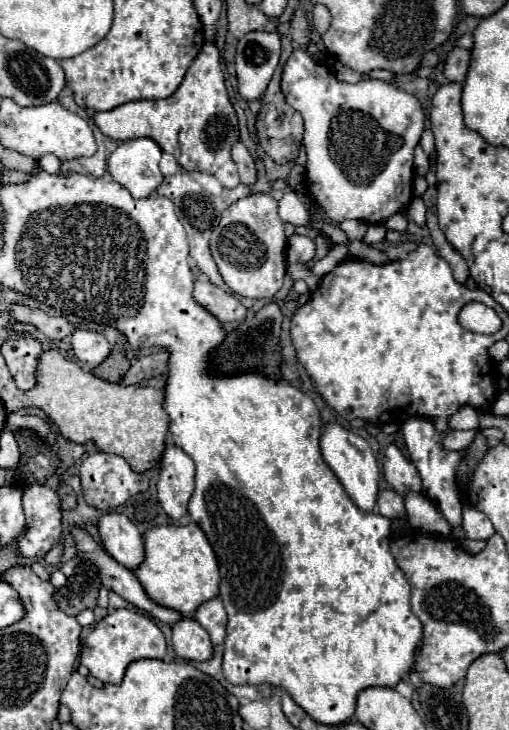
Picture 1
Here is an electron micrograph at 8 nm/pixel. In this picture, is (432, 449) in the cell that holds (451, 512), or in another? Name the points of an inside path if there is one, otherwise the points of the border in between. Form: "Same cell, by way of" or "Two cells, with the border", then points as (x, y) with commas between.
Same cell, by way of (436, 481)

